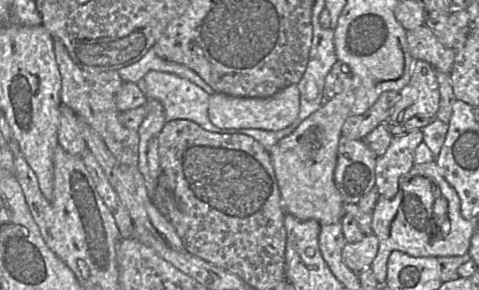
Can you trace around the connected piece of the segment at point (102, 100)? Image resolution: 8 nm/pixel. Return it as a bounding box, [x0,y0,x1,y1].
[54,39,139,166]

